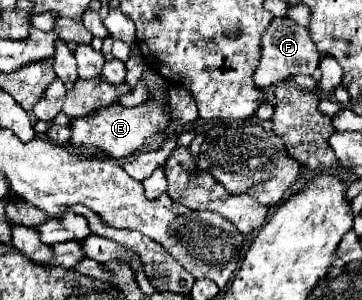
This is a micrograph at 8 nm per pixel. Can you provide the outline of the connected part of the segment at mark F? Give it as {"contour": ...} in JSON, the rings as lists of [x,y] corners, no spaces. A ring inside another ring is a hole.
{"contour":[[[276,17],[262,37],[262,59],[256,69],[256,77],[254,77],[256,87],[260,87],[260,89],[272,87],[272,85],[282,83],[294,75],[312,75],[320,63],[320,57],[322,55],[306,27],[296,25],[288,17],[284,17],[284,19]]]}

